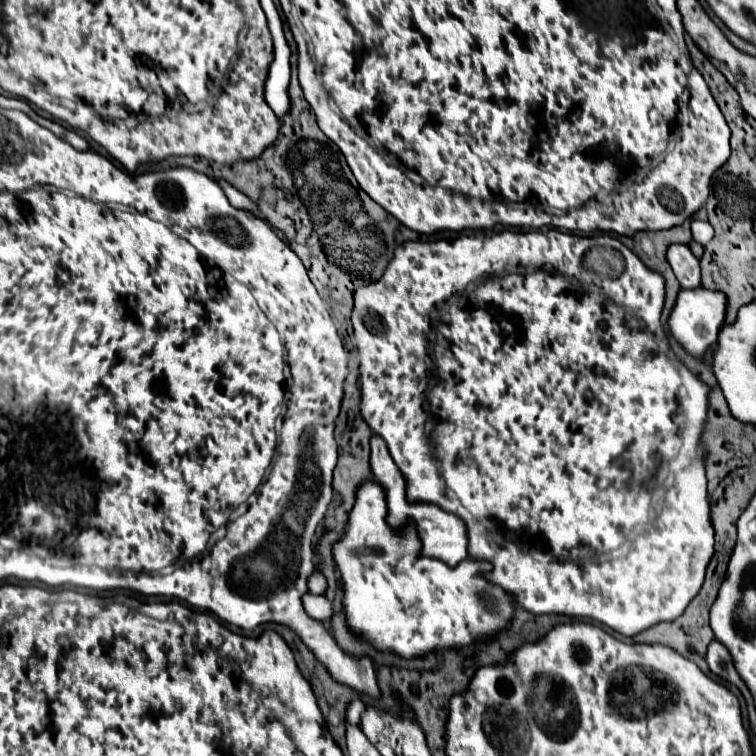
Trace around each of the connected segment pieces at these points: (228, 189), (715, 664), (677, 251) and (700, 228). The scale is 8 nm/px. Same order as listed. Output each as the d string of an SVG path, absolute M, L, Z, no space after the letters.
M216 180L218 182L218 186L222 186L222 190L226 192L226 196L228 196L228 200L234 204L234 206L238 206L238 208L244 208L244 210L250 210L252 214L258 214L258 208L254 206L254 202L246 196L246 194L242 194L240 190L236 190L230 182L226 182L226 180Z
M718 640L710 642L710 646L708 646L708 654L706 654L706 662L708 662L708 668L710 668L712 674L716 674L718 678L722 678L722 680L734 684L734 686L742 692L742 696L746 698L746 702L752 704L752 702L750 702L750 700L752 700L752 698L750 698L750 692L748 692L746 684L742 682L742 678L738 676L734 664L732 664L730 652L728 652Z
M670 244L666 250L666 260L674 270L682 288L700 286L700 266L698 258L692 254L688 244Z
M692 220L692 238L694 238L694 242L706 246L712 236L714 236L714 230L712 230L712 226L708 222Z

